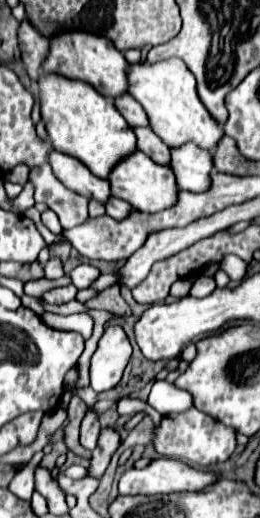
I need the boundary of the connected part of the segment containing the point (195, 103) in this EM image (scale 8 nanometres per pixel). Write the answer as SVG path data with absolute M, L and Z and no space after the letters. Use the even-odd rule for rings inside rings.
M180 58L164 60L160 64L134 64L130 76L130 96L134 96L146 110L152 130L170 146L180 148L186 142L194 142L204 150L216 150L218 142L226 136L222 124L206 110L196 92L196 80L192 72L180 62Z

